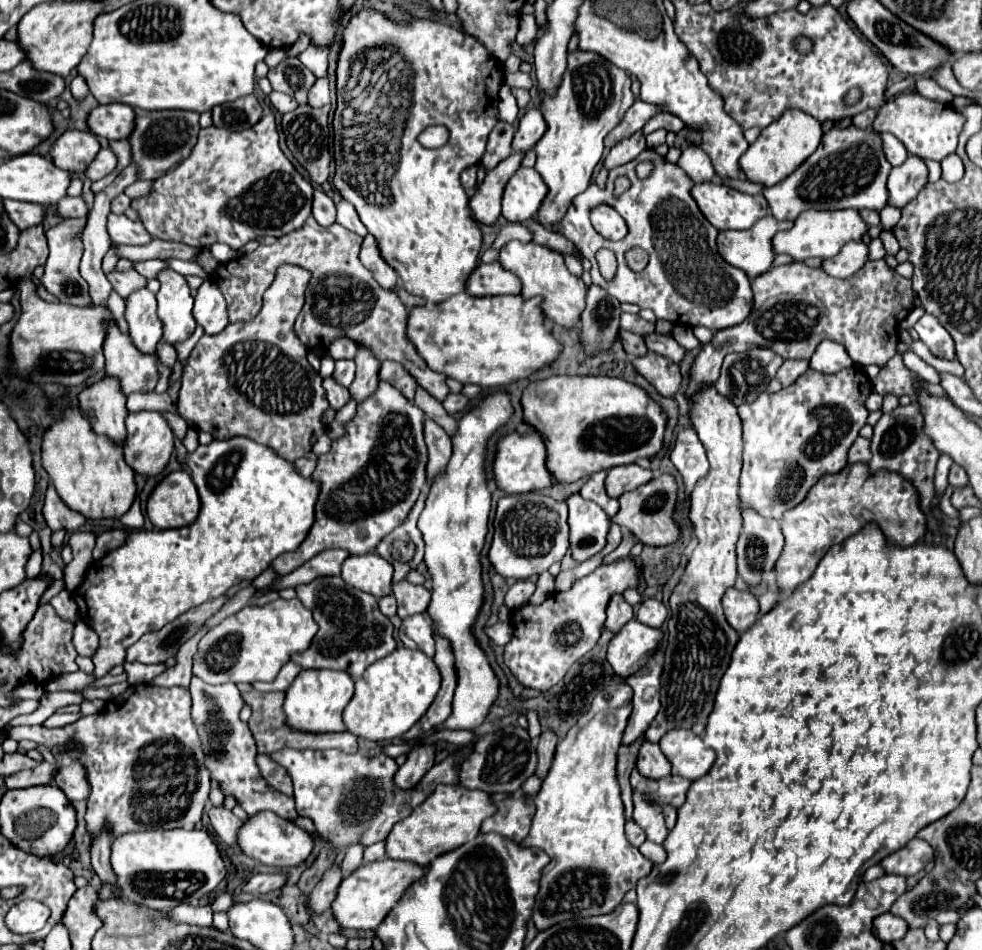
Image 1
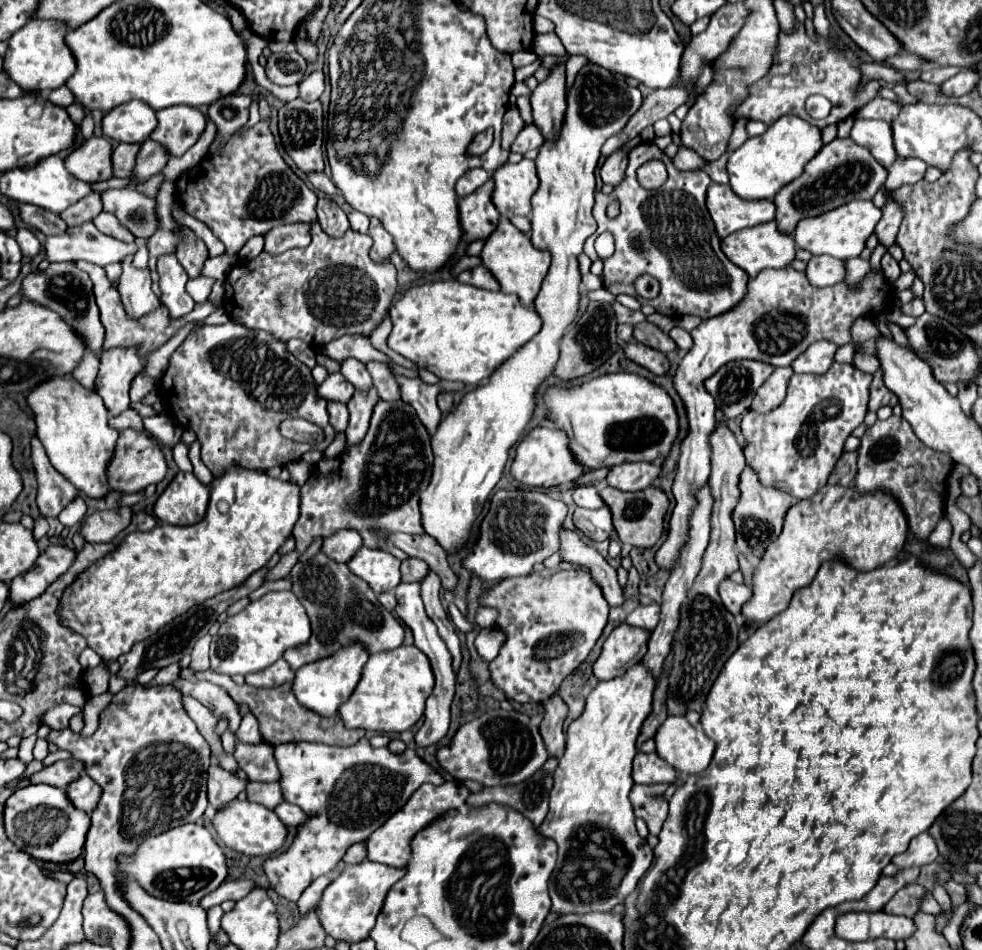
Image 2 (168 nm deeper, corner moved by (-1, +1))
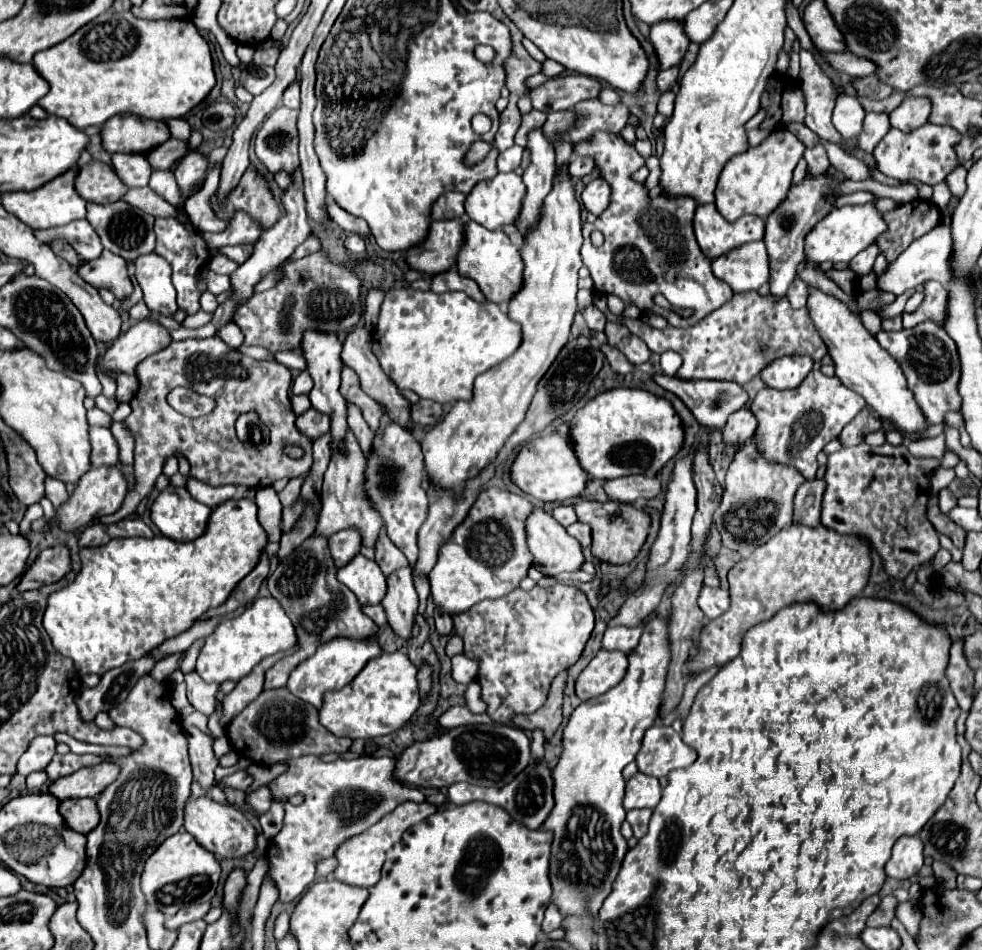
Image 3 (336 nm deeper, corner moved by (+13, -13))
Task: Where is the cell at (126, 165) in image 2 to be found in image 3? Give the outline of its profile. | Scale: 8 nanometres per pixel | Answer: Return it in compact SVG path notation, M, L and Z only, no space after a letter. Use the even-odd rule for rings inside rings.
M113 154L113 168L129 188L147 186L153 172L143 154Z

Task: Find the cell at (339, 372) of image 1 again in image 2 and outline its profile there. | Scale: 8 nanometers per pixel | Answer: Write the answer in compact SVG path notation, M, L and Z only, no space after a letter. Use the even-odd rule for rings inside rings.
M335 372L335 374L329 374L327 376L327 380L317 388L317 392L325 400L349 402L349 398L353 396L355 388L351 388L351 384L347 384L347 378L341 372Z

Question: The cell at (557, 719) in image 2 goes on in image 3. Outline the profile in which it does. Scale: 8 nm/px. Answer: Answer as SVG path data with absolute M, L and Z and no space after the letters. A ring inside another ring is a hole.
M567 670L557 674L557 678L551 684L551 692L547 702L535 710L533 714L519 714L513 718L513 724L517 728L543 728L545 740L549 740L555 730L559 728L563 716L561 716L561 704L563 704L563 690L567 686Z

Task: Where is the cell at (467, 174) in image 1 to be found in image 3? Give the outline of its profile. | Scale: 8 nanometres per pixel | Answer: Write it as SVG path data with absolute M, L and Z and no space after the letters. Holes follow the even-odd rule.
M445 192L437 202L433 204L431 218L433 220L451 220L451 218L463 218L465 216L465 194L461 192Z

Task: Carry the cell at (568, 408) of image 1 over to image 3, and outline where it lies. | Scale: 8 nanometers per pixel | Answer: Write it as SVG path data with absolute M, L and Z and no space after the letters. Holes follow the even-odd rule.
M615 388L595 396L587 406L583 406L575 414L571 422L571 440L581 466L589 472L591 478L609 480L609 478L619 478L629 474L655 476L683 448L685 426L669 400L639 388Z

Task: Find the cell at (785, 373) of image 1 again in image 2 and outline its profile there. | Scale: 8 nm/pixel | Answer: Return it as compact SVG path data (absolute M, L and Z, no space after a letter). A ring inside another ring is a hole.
M775 368L775 372L767 378L767 382L759 388L759 392L751 404L751 410L769 412L769 410L777 408L783 402L791 376L793 376L791 368Z

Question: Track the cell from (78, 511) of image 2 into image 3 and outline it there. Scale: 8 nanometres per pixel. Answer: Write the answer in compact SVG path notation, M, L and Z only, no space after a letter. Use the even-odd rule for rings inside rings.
M45 476L45 496L53 502L53 506L61 506L63 500L67 500L67 490L63 482L57 482L55 478Z

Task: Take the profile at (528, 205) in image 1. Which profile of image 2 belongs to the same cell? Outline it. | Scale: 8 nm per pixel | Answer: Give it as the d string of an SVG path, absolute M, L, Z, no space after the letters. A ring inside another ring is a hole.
M521 160L517 164L505 164L495 170L495 192L493 204L505 218L529 216L531 196L539 188L539 178L533 160Z

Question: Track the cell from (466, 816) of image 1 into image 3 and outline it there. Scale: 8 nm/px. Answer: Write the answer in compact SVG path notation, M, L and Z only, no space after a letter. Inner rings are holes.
M403 802L401 806L397 806L397 810L393 810L393 814L385 814L385 818L381 818L381 822L377 822L375 826L371 826L369 830L349 838L349 842L343 842L341 846L337 846L337 850L335 850L337 868L333 872L333 878L337 882L349 884L349 886L371 888L381 878L381 866L383 866L385 852L389 850L389 846L393 846L399 840L399 834L403 834L409 826L419 824L421 820L431 816L433 812L437 812L437 808L427 804L427 802L423 802L423 804Z

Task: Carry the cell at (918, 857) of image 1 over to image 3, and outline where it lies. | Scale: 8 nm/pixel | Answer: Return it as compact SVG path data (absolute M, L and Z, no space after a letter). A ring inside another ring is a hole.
M901 836L895 846L889 862L885 864L885 872L891 878L903 880L915 876L923 866L923 846L919 836Z

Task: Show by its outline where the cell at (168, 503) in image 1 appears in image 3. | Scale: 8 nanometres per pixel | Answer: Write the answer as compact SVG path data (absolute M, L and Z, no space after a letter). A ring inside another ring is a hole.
M167 486L151 506L151 520L163 536L189 542L205 532L211 512L213 508L193 500L185 488Z

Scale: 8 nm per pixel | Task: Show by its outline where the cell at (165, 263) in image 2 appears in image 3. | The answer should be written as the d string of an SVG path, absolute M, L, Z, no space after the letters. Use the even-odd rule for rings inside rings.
M155 252L141 254L135 258L135 276L149 310L163 316L173 316L177 304L175 286L171 282L171 266Z

